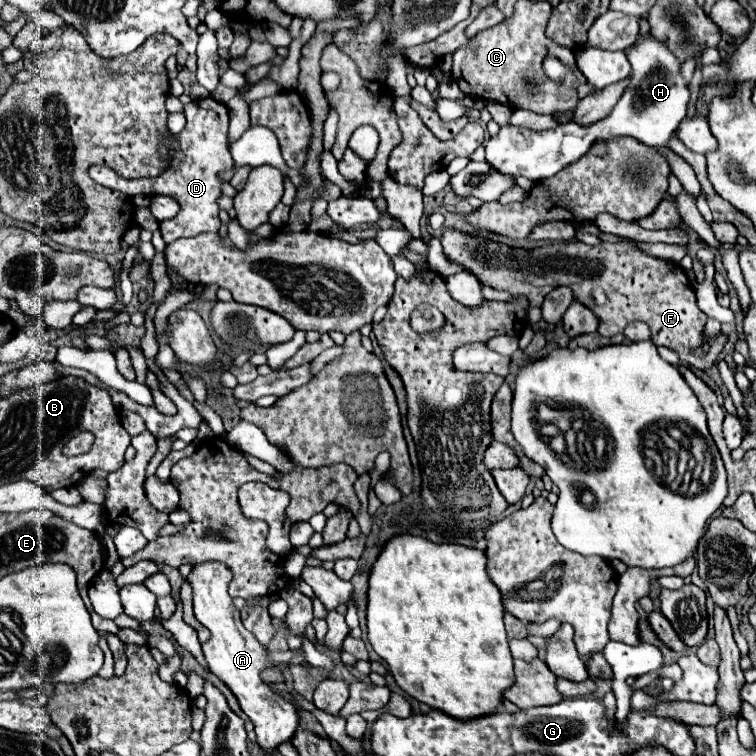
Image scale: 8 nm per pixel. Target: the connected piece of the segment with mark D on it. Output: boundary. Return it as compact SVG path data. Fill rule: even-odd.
M204 98L204 100L186 104L184 114L188 118L186 128L176 136L172 134L162 136L160 158L168 160L168 168L160 176L126 180L114 174L114 170L90 170L90 178L96 184L124 192L128 196L138 196L138 194L172 196L180 204L180 212L174 218L160 222L159 228L166 244L176 238L190 238L204 232L216 232L220 228L218 198L222 196L222 184L224 184L220 174L236 168L226 142L226 132L230 122L226 104L220 104L214 98ZM170 138L174 138L176 142L174 152L170 146Z

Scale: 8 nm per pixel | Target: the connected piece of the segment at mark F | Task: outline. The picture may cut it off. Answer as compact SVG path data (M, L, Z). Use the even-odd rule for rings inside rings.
M446 230L442 236L442 246L444 254L450 260L462 264L480 282L506 290L512 296L524 294L530 300L530 306L542 306L544 296L550 290L558 286L570 286L574 298L578 298L584 306L592 308L592 312L596 312L596 316L600 318L598 332L602 336L614 336L618 332L624 332L626 324L642 320L650 326L652 342L656 346L668 346L676 350L682 362L692 364L700 370L706 370L716 364L718 354L722 352L722 346L726 342L726 336L720 334L718 338L712 338L708 342L710 348L704 356L694 354L694 350L704 344L702 330L708 316L698 308L690 278L678 264L652 258L628 242L602 242L600 246L588 246L584 242L572 240L548 244L536 250L522 250L474 238L458 230ZM596 288L604 290L604 304L598 304L594 300L592 290Z

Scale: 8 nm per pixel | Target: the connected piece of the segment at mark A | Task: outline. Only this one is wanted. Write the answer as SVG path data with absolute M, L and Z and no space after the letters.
M206 562L194 566L188 576L188 582L192 584L194 590L194 614L212 634L210 640L202 644L202 650L208 668L236 694L240 708L252 720L254 732L258 736L258 746L264 752L272 752L274 748L278 748L278 744L292 738L292 734L298 728L298 716L294 704L288 702L280 692L276 692L268 682L264 682L260 674L264 670L274 670L284 674L288 664L272 662L268 648L262 646L256 640L256 636L244 628L240 620L240 612L232 604L232 598L228 596L230 580L232 580L232 572L220 562Z

